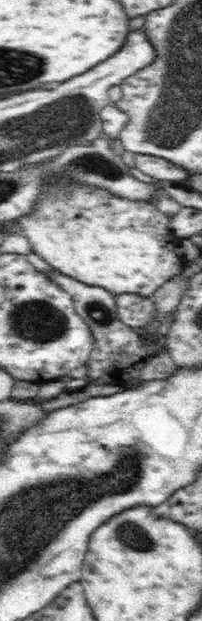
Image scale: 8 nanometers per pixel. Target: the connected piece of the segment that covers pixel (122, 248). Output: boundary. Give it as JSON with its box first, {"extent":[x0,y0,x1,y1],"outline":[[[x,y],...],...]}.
{"extent":[16,182,186,296],"outline":[[[56,182],[56,186],[52,186],[52,194],[48,194],[48,198],[44,198],[44,202],[36,204],[36,214],[32,214],[32,218],[19,218],[16,223],[21,233],[30,241],[32,251],[42,257],[50,266],[54,266],[57,272],[75,278],[77,281],[82,280],[86,285],[106,289],[113,296],[123,292],[153,296],[160,286],[182,272],[186,263],[174,253],[173,248],[179,243],[180,239],[171,232],[169,217],[156,206],[150,205],[148,202],[124,202],[124,198],[108,198],[108,194],[92,194],[92,190],[76,190],[76,186],[68,186],[68,182]]]}

